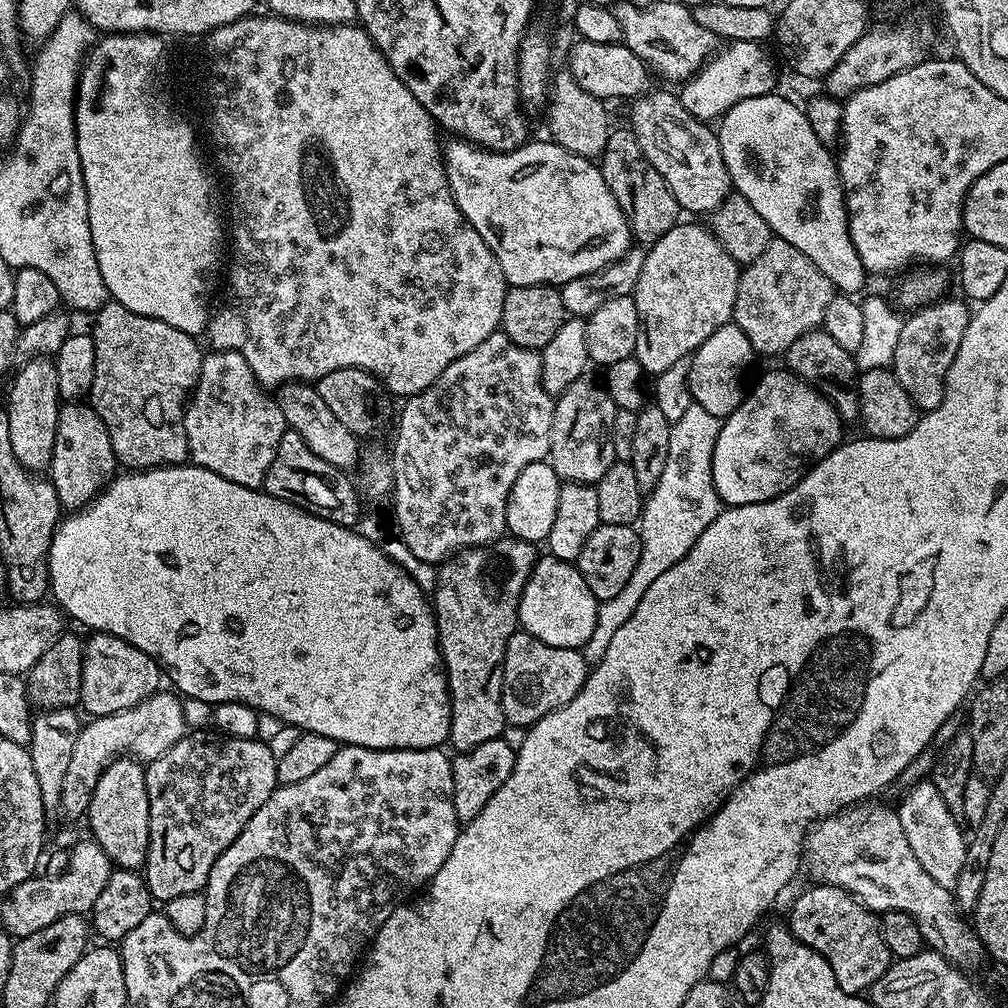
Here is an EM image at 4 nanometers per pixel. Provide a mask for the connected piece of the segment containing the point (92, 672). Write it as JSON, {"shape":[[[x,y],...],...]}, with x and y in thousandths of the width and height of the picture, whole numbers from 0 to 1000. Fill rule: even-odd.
{"shape":[[[91,627],[88,632],[83,635],[78,697],[78,701],[84,707],[88,706],[88,711],[117,708],[117,704],[129,704],[129,700],[137,700],[143,693],[160,686],[161,664],[148,647],[137,645],[137,641],[108,627]]]}

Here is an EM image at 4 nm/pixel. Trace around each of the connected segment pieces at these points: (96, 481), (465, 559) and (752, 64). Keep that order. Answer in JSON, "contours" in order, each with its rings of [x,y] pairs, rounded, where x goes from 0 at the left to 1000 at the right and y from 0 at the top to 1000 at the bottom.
{"contours":[[[[61,400],[58,431],[54,431],[54,446],[50,461],[50,475],[60,495],[61,505],[75,506],[90,500],[116,468],[117,457],[109,442],[109,431],[90,400]]],[[[501,530],[488,540],[481,540],[471,544],[460,544],[451,552],[444,553],[439,560],[436,561],[433,569],[433,581],[431,584],[431,610],[433,612],[433,632],[437,638],[437,653],[440,657],[440,668],[444,674],[444,688],[448,703],[446,704],[446,724],[444,725],[443,737],[452,741],[453,747],[470,744],[470,740],[478,740],[478,736],[495,734],[501,729],[502,715],[498,704],[498,665],[500,664],[500,654],[502,653],[502,637],[513,627],[516,617],[516,590],[522,581],[522,577],[528,568],[528,563],[534,555],[533,541],[523,540],[521,536],[515,536],[512,532]]],[[[723,43],[707,55],[686,79],[676,86],[675,96],[678,105],[687,115],[699,121],[712,119],[734,100],[742,97],[763,95],[769,90],[770,63],[757,43]]]]}

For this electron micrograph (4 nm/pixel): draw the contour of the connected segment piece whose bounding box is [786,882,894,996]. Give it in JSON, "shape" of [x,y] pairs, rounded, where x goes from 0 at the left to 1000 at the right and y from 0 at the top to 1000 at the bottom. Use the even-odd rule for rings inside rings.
{"shape":[[[813,875],[805,878],[786,897],[786,906],[780,910],[780,916],[786,922],[794,936],[804,938],[819,954],[823,954],[823,962],[827,962],[827,970],[831,970],[831,978],[839,982],[839,986],[851,988],[860,985],[875,966],[879,966],[886,948],[875,931],[873,909],[857,901],[839,883],[827,880],[826,877]]]}

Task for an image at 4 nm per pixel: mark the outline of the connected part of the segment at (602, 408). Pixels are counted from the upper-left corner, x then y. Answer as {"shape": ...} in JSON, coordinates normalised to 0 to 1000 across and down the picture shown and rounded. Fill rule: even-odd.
{"shape":[[[577,375],[551,394],[550,415],[546,427],[546,446],[542,459],[564,480],[590,480],[611,459],[609,450],[609,415],[612,403],[594,376]]]}

